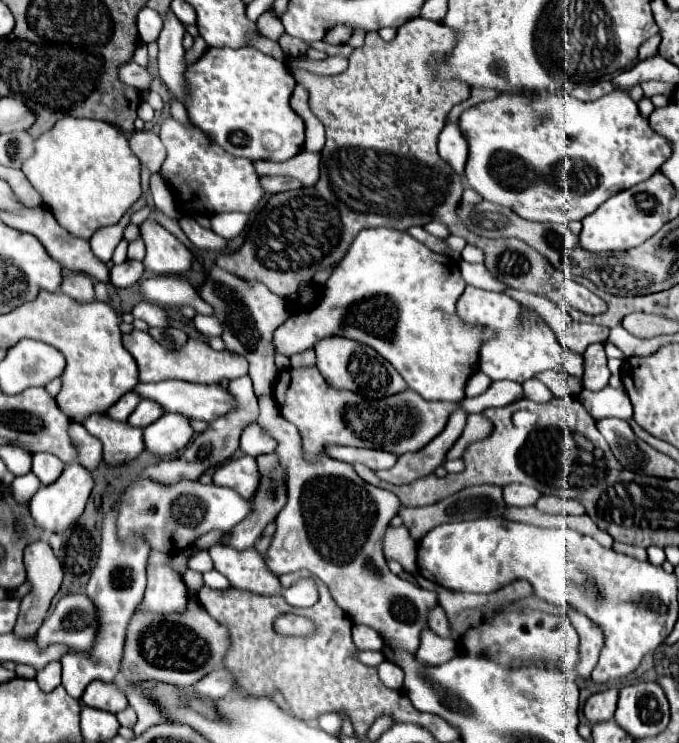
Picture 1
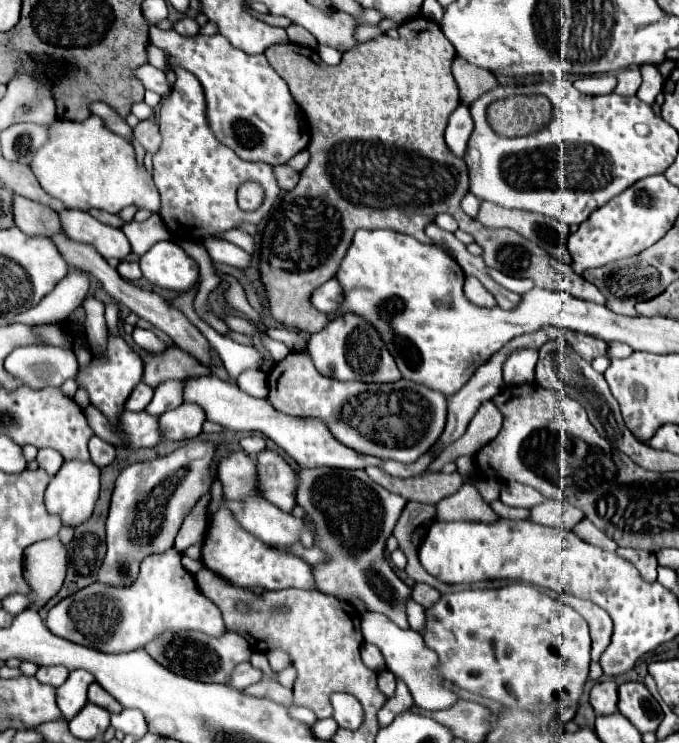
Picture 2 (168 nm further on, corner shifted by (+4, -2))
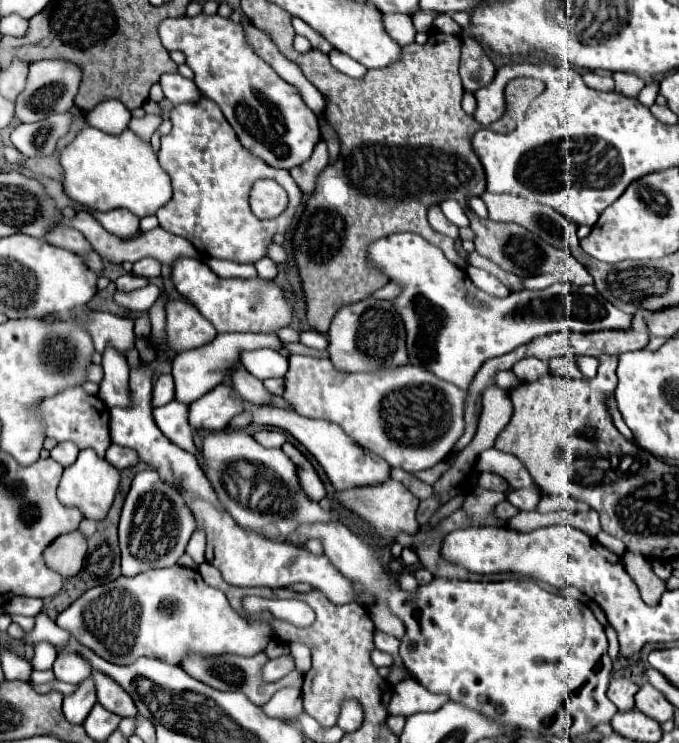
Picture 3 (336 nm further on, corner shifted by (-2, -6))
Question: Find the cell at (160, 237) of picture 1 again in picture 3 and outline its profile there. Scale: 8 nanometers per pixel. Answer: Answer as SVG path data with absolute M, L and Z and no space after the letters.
M181 257L171 265L171 281L175 289L191 301L197 311L217 329L217 333L253 331L277 333L291 323L291 305L283 297L283 289L265 279L219 279L201 259Z

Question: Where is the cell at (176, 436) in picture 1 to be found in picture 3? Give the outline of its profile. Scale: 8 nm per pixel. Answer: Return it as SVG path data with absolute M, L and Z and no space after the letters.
M217 385L213 391L189 405L189 425L191 429L221 431L227 427L229 419L241 413L243 399L229 387Z

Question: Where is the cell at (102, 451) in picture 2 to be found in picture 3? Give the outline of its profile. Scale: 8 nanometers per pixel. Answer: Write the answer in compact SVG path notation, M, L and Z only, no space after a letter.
M111 445L105 453L105 459L117 467L117 469L127 469L131 465L135 465L139 461L137 453L133 449L127 449L127 447L119 447L119 445Z

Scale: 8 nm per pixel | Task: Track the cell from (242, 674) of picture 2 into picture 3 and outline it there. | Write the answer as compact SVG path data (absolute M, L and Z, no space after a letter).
M281 655L277 659L269 659L263 669L261 669L261 679L271 683L271 681L277 681L281 679L283 675L287 675L291 669L295 669L295 663L293 663L293 657L291 655Z

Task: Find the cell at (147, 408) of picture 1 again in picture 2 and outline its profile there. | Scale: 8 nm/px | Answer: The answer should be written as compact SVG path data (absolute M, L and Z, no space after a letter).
M187 379L159 383L159 387L155 387L153 401L147 405L147 411L151 415L163 415L167 409L179 407L183 403L183 383L187 383Z

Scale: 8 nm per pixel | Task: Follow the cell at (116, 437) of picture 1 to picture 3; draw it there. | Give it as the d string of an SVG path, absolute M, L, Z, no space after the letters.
M177 401L167 403L165 407L157 407L153 409L153 419L159 427L159 431L177 447L197 453L195 445L193 445L193 431L187 423L187 407L189 405L181 405Z

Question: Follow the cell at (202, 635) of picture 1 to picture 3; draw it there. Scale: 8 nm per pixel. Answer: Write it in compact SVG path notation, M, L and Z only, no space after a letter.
M187 653L185 659L181 661L181 669L191 675L193 679L213 687L213 689L219 689L219 691L241 691L247 695L247 699L259 707L263 707L271 695L281 689L281 687L297 687L301 689L301 683L303 683L303 675L297 673L295 669L281 677L279 681L275 683L261 683L261 679L257 679L257 671L261 671L261 663L265 663L267 655L265 653L257 653L253 657L241 657L241 655L233 655L233 653L227 653L227 655L215 655L215 657L201 657L201 655L193 655L193 653Z

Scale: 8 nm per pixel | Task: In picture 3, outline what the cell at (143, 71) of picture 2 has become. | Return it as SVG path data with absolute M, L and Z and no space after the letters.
M165 73L159 79L159 85L163 87L165 97L177 105L177 103L185 103L185 101L197 101L201 91L197 91L197 85L191 79L181 77L179 73Z

